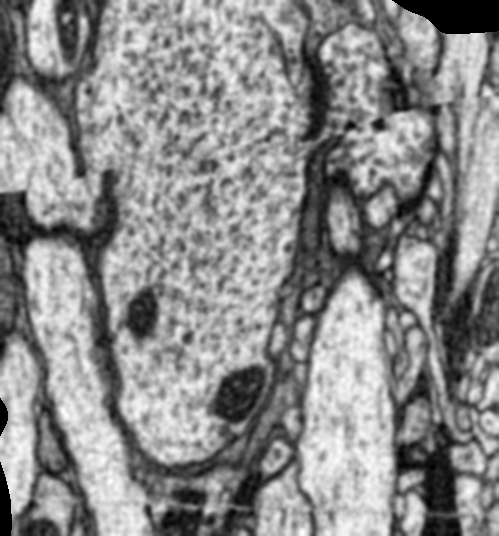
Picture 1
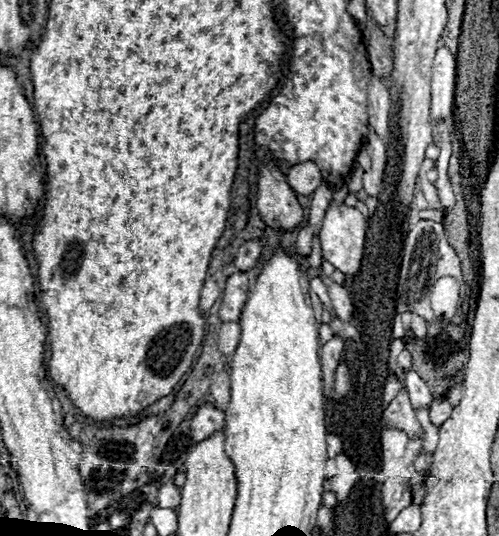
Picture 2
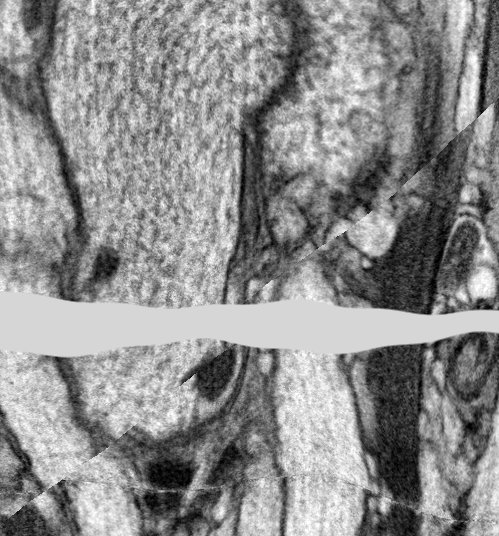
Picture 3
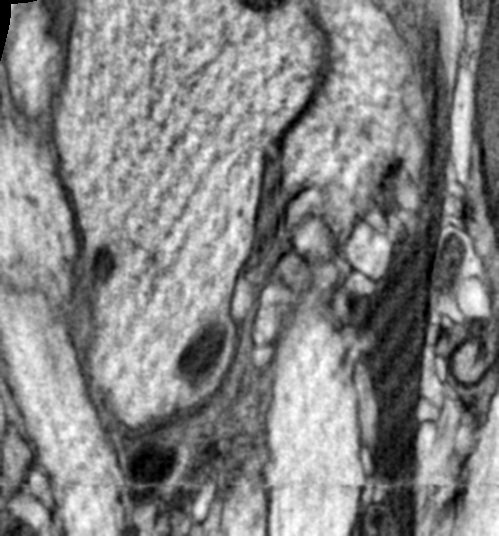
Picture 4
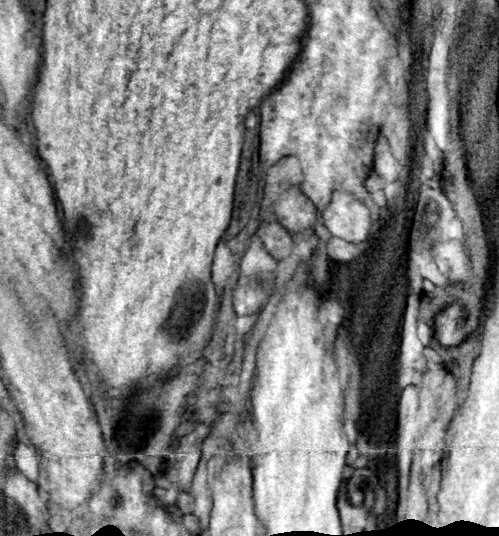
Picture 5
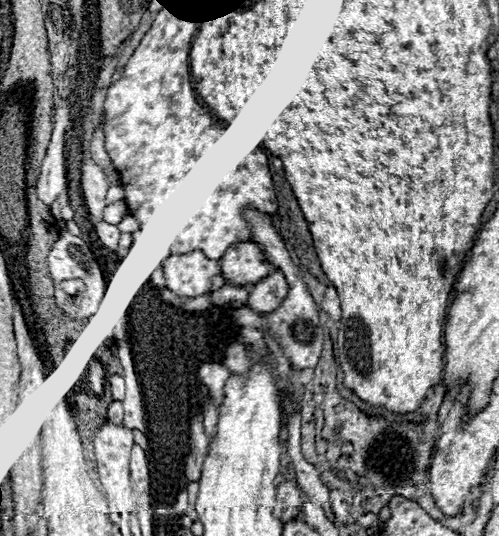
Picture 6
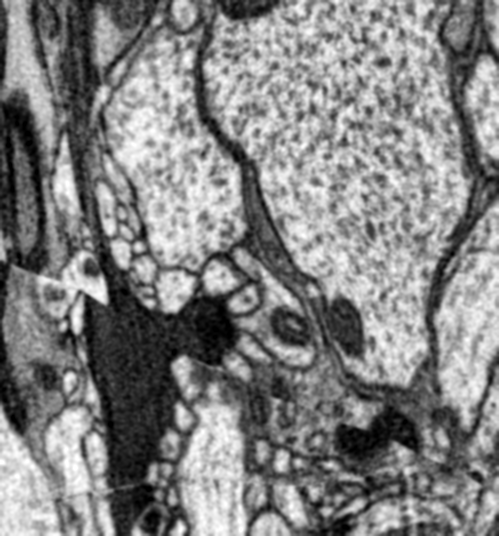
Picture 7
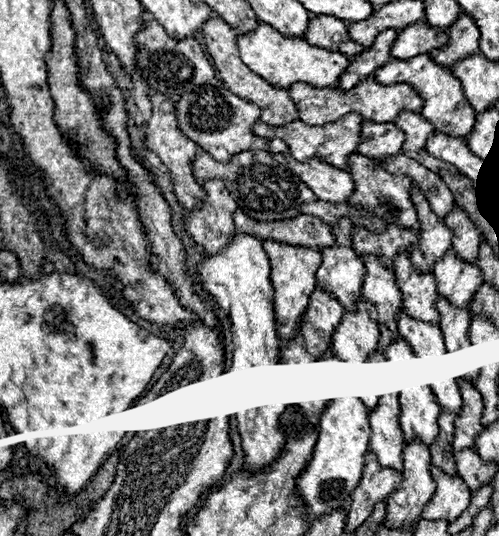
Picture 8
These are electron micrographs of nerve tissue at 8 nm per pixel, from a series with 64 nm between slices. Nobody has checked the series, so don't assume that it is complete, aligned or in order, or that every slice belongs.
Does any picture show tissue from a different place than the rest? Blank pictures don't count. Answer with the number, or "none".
8

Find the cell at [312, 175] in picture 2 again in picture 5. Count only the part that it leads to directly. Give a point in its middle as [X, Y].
[287, 173]

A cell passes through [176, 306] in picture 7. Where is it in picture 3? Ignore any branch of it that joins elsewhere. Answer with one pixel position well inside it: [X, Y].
[372, 228]

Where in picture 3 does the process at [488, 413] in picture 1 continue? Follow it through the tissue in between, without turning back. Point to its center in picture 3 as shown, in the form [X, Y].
[453, 429]

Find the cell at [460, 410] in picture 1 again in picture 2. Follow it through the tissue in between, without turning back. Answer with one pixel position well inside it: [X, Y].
[392, 387]

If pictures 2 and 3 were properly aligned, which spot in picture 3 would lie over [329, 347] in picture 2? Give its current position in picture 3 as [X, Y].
[356, 363]

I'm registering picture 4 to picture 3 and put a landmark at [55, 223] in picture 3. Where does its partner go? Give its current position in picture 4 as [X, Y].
[48, 225]

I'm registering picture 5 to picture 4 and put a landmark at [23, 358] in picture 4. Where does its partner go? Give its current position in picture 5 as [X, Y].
[5, 331]

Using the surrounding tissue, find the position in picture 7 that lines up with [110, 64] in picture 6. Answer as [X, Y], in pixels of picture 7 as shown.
[109, 68]

